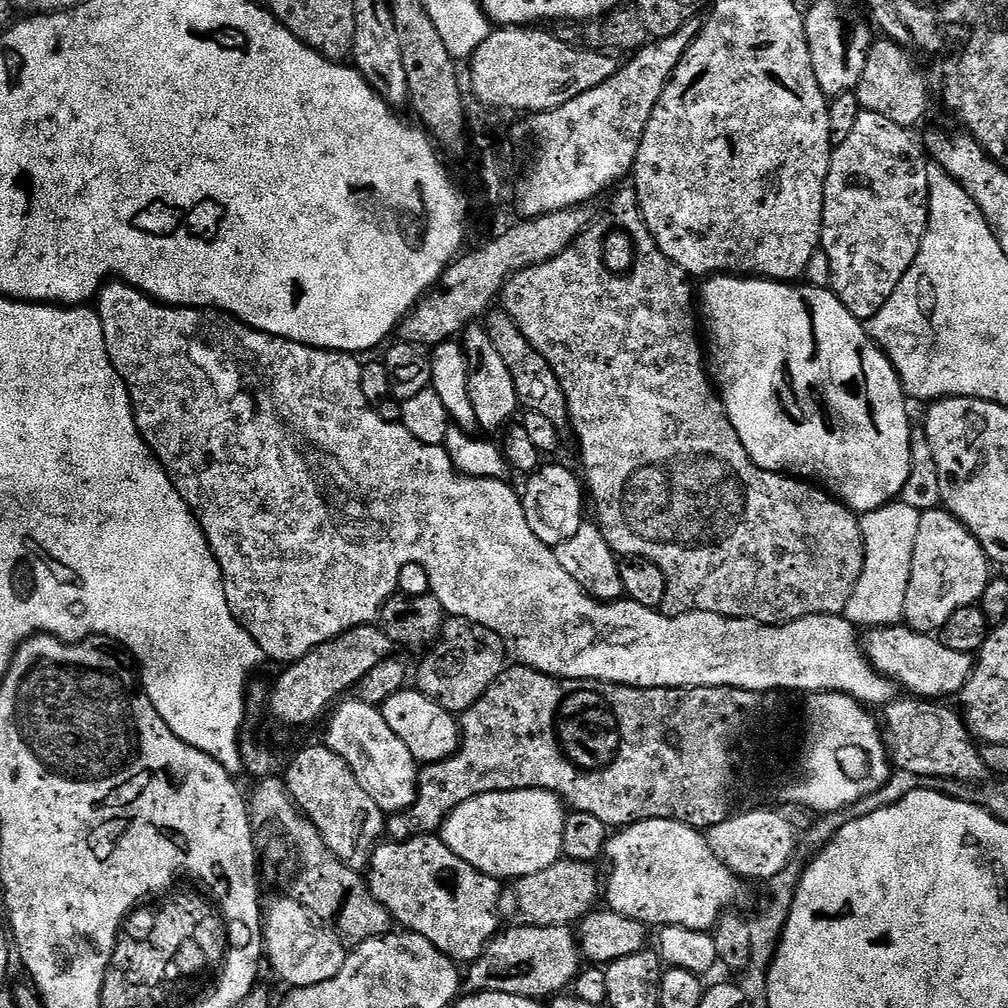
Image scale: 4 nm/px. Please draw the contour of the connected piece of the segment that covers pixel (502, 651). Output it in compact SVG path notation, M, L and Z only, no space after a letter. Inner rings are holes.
M461 616L445 619L440 638L431 650L423 653L420 669L415 669L419 691L427 694L447 712L463 714L504 672L510 660L510 649L494 630L486 630L478 622L470 622ZM509 656L509 660L508 660Z

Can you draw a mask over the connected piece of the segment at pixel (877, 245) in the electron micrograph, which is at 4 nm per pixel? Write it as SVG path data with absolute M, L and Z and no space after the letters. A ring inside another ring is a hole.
M860 111L858 122L846 142L832 149L832 161L824 187L824 209L820 248L830 258L832 283L830 291L842 301L856 320L867 322L882 310L890 294L902 282L906 270L918 258L922 238L928 229L928 165L929 157L916 145L913 133L882 118L882 114Z

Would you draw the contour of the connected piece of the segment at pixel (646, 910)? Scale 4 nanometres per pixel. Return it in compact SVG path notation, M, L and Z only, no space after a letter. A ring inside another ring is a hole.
M658 818L629 824L609 835L604 856L612 867L612 873L606 876L607 907L649 926L686 926L686 930L706 932L716 927L722 913L731 909L732 903L740 896L741 877L730 871L722 858L718 858L701 829L682 822Z

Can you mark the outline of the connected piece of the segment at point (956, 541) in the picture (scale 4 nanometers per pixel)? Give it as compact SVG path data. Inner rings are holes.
M940 506L921 511L910 582L906 586L903 623L914 632L939 633L954 610L969 607L971 596L973 601L980 601L990 579L988 568L987 554L962 521ZM968 580L972 580L972 584Z

